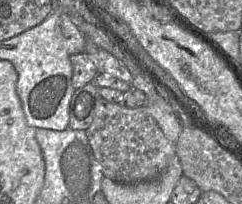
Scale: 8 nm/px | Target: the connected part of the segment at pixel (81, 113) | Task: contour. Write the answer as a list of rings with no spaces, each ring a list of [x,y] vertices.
[[[89,83],[74,91],[69,105],[69,128],[87,130],[91,125],[102,98],[100,88],[95,83]]]

